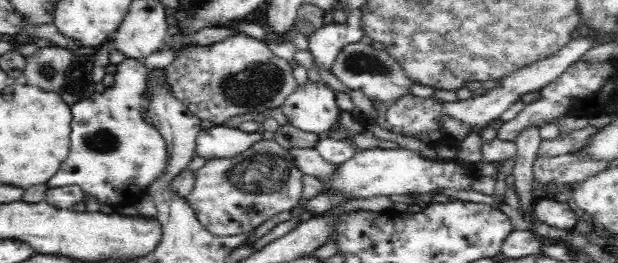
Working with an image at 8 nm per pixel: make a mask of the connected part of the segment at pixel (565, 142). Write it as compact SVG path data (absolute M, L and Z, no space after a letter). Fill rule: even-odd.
M586 126L582 130L574 130L572 132L557 132L552 140L543 140L540 143L537 154L560 156L580 150L589 138L600 130L594 126Z

